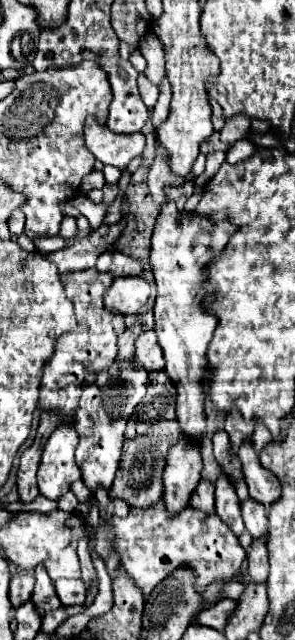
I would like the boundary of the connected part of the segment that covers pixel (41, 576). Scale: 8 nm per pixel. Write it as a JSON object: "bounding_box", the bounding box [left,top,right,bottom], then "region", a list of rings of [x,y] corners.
{"bounding_box":[31,567,61,617],"region":[[[43,567],[35,569],[35,589],[33,589],[31,601],[35,603],[35,609],[37,609],[37,613],[41,617],[47,615],[47,613],[57,611],[61,607],[61,601],[57,599],[53,581],[49,579],[49,575],[47,575],[47,571]]]}

